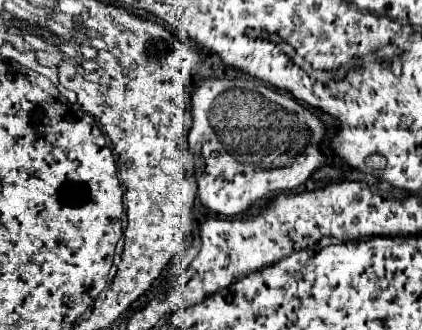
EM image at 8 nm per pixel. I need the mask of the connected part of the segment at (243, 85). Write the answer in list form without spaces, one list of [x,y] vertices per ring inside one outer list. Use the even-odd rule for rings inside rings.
[[[208,78],[198,82],[192,92],[192,128],[190,152],[196,156],[196,180],[200,202],[216,214],[240,216],[252,208],[262,208],[278,192],[288,192],[304,186],[314,170],[326,166],[326,156],[320,150],[326,136],[322,120],[290,94],[280,94],[264,82],[248,82],[242,78]]]

